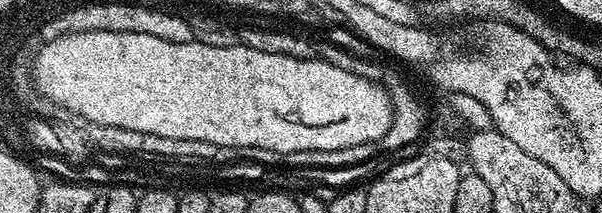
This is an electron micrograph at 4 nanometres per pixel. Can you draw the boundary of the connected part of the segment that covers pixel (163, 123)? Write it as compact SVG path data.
M130 31L67 33L61 37L53 37L39 47L41 49L34 53L31 74L42 96L94 123L120 127L131 133L146 132L149 135L165 136L166 139L200 140L207 145L222 147L262 148L285 155L298 151L338 151L339 148L354 147L356 144L372 144L373 141L382 139L382 135L386 135L386 131L390 131L392 126L392 98L387 88L384 90L375 80L350 75L350 71L342 71L342 67L315 56L298 59L290 55L262 51L253 44L212 47L193 39L184 43L170 43L153 35L131 34Z

